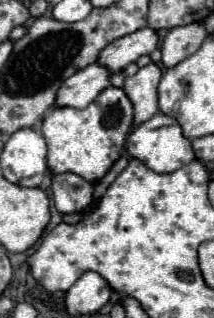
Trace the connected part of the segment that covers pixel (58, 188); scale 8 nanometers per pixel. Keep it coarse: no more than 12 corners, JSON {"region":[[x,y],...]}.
{"region":[[71,172],[53,176],[61,214],[85,210],[93,184]]}

